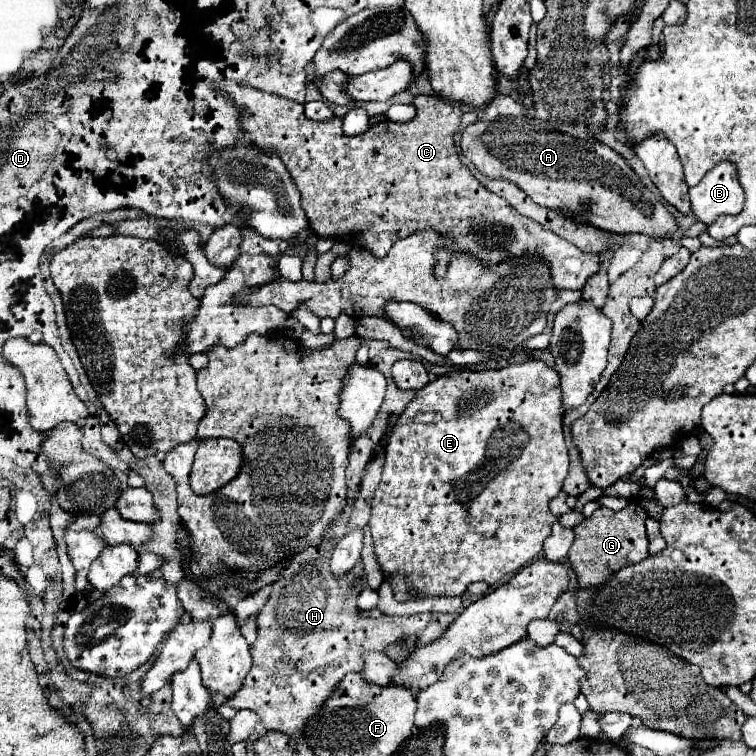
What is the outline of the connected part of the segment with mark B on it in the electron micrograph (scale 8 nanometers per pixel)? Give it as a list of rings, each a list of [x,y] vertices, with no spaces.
[[[729,160],[717,164],[697,186],[689,188],[689,198],[693,214],[705,224],[713,224],[721,214],[739,214],[745,190],[737,178],[735,164]]]

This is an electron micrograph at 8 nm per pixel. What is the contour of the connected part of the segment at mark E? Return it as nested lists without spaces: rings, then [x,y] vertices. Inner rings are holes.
[[[531,360],[525,364],[505,366],[499,370],[461,370],[449,372],[439,376],[437,380],[429,382],[421,390],[415,392],[415,398],[407,404],[405,412],[393,426],[387,446],[385,446],[385,466],[381,474],[381,484],[373,498],[373,512],[371,512],[371,534],[375,542],[375,554],[383,568],[385,578],[393,584],[397,598],[409,600],[409,590],[415,590],[417,596],[455,596],[465,594],[467,586],[473,582],[487,582],[495,584],[507,574],[515,574],[527,564],[535,562],[543,550],[543,542],[551,536],[551,526],[557,522],[557,516],[549,512],[549,502],[561,492],[563,480],[569,468],[569,454],[563,444],[563,424],[561,424],[561,388],[559,388],[559,374],[549,368],[541,360]]]

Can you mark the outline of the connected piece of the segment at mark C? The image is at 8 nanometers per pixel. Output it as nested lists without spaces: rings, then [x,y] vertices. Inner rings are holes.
[[[233,82],[221,84],[239,106],[245,106],[245,132],[251,134],[253,144],[259,148],[275,150],[285,164],[289,176],[293,178],[297,190],[301,192],[301,206],[307,214],[309,228],[319,238],[331,238],[347,242],[355,248],[369,250],[375,258],[385,258],[391,246],[415,234],[417,230],[431,228],[437,234],[451,240],[451,246],[441,246],[435,254],[435,276],[441,278],[447,272],[453,254],[467,254],[479,258],[483,266],[497,266],[509,258],[539,254],[547,262],[553,286],[557,290],[573,288],[581,290],[589,276],[599,268],[597,254],[585,254],[571,242],[559,238],[551,230],[545,230],[533,218],[527,218],[513,210],[513,206],[499,194],[487,190],[467,166],[461,164],[453,136],[461,124],[461,102],[451,102],[441,96],[421,96],[421,110],[407,124],[397,122],[379,122],[373,124],[367,132],[357,136],[345,136],[341,130],[341,118],[331,118],[325,122],[309,120],[303,114],[303,104],[285,100],[261,90],[247,86],[237,86]]]

